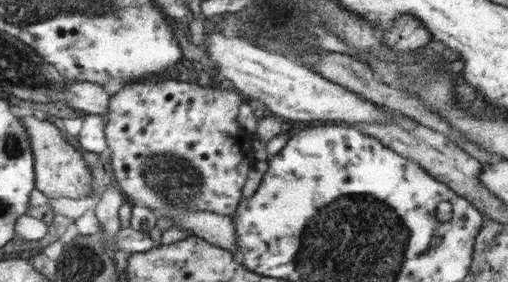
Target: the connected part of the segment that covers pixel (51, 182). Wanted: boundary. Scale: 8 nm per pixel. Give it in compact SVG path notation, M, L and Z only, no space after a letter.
M35 117L23 118L25 126L29 126L32 138L32 149L36 156L36 188L49 198L87 198L93 192L93 174L83 160L83 153L71 146L64 136L64 131L55 124Z

